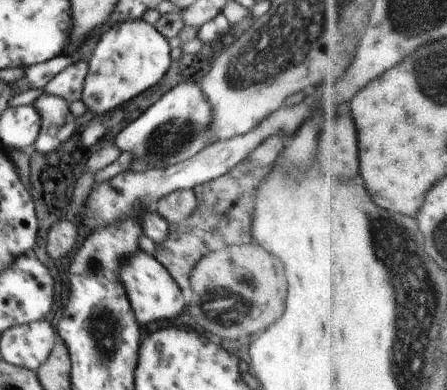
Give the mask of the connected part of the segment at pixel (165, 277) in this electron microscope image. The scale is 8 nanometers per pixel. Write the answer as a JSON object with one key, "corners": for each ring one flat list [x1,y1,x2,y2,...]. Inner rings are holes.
{"corners":[[139,249,135,255,131,255,123,263,119,269,119,279,127,291,133,313,144,332,147,331,149,323,171,321,173,317,183,313,183,309,188,303,188,298,182,293,169,271,153,255,142,249]]}

